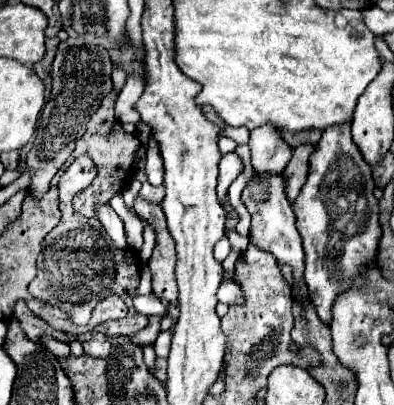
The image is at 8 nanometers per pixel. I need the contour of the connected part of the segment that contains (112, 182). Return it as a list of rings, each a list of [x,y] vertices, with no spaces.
[[[110,92],[102,106],[96,110],[96,114],[90,118],[88,128],[82,136],[82,142],[78,142],[80,146],[76,146],[74,154],[88,154],[98,170],[94,182],[78,192],[76,202],[76,212],[82,212],[82,216],[92,218],[94,216],[94,206],[98,202],[108,202],[118,190],[122,190],[128,182],[130,182],[130,174],[132,174],[132,162],[136,156],[136,150],[140,146],[140,140],[136,138],[136,134],[126,134],[120,126],[120,122],[114,118],[114,104],[116,104],[116,92]]]

